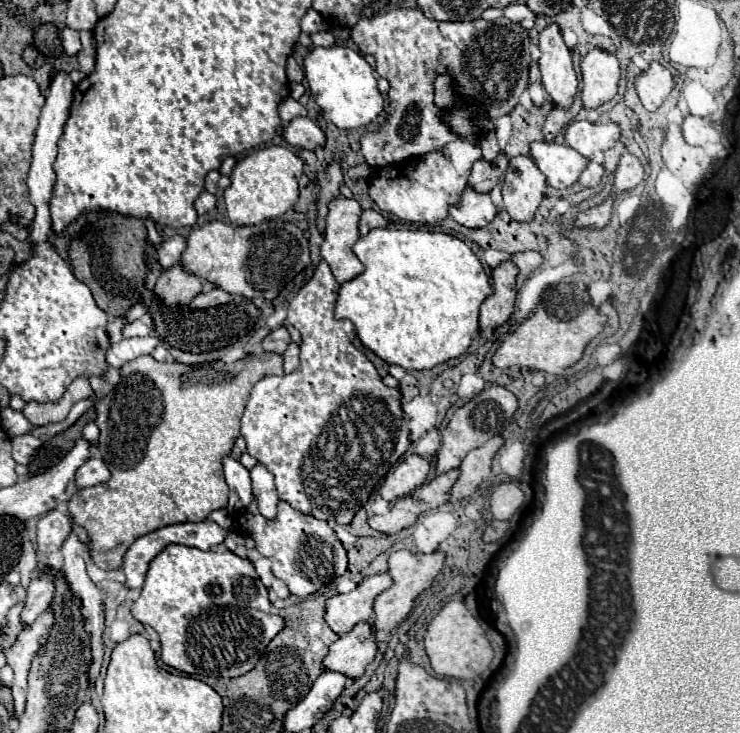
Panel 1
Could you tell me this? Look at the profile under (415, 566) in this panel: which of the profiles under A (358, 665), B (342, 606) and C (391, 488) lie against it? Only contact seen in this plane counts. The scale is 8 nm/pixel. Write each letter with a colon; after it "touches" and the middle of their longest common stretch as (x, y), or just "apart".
A: touches (373, 627)
B: touches (380, 593)
C: apart

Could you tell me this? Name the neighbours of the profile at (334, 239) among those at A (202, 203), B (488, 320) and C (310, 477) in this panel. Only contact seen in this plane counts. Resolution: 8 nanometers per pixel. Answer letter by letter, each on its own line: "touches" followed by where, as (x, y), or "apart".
A: apart
B: apart
C: touches (331, 272)

